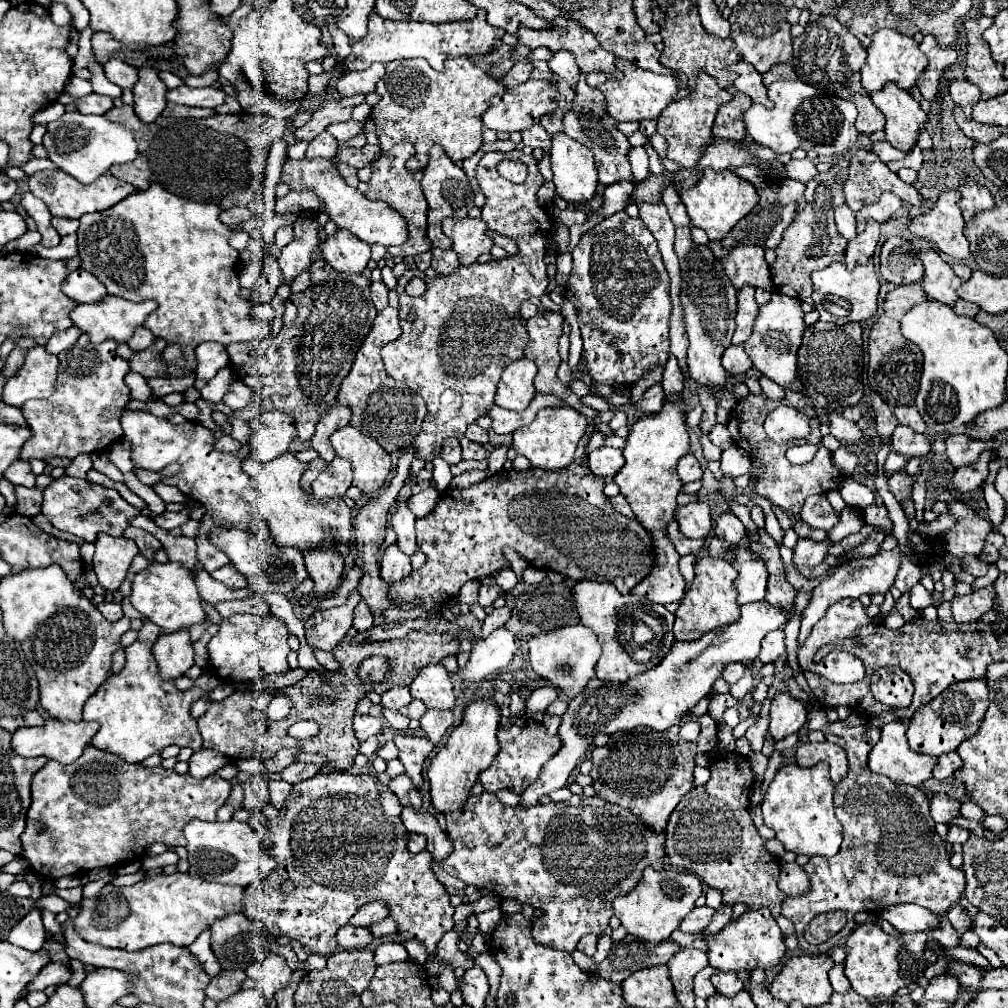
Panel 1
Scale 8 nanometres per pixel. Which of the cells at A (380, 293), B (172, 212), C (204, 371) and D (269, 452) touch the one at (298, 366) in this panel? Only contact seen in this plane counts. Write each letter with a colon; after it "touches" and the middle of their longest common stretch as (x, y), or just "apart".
A: touches (371, 298)
B: touches (247, 340)
C: touches (228, 355)
D: touches (289, 415)

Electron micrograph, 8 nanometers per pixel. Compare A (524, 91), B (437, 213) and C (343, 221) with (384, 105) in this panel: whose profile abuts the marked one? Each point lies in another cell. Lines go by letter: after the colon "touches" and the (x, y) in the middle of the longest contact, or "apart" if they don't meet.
A: touches (489, 106)
B: touches (443, 151)
C: apart

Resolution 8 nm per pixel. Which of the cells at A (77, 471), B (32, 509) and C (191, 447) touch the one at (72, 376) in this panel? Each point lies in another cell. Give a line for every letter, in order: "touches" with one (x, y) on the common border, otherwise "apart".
A: touches (79, 454)
B: apart
C: touches (120, 424)

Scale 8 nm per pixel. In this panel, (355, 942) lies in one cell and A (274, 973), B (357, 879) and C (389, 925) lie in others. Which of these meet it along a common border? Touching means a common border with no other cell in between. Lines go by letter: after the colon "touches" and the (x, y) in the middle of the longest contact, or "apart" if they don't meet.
A: apart
B: touches (335, 935)
C: touches (371, 933)

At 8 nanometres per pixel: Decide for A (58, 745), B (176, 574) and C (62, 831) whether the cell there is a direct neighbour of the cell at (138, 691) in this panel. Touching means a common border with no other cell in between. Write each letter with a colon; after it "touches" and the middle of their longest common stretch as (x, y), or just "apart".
A: touches (97, 730)
B: touches (153, 623)
C: touches (115, 754)

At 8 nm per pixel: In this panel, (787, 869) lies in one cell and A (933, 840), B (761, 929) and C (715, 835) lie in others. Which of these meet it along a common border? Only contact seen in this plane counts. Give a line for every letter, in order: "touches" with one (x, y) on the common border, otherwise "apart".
A: touches (808, 884)
B: apart
C: touches (777, 879)

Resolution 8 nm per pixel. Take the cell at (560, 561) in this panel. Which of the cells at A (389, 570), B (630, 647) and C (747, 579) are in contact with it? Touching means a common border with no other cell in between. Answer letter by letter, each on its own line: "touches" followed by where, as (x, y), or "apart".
A: touches (401, 578)
B: touches (606, 582)
C: apart

